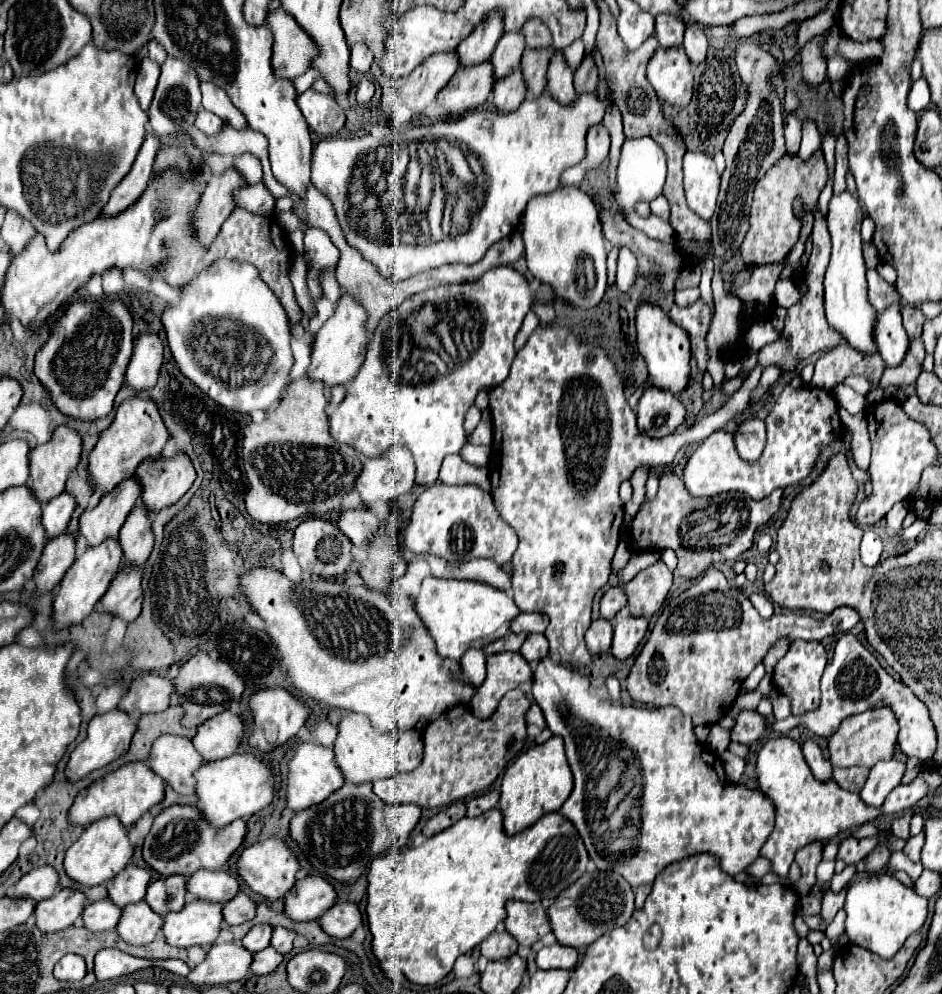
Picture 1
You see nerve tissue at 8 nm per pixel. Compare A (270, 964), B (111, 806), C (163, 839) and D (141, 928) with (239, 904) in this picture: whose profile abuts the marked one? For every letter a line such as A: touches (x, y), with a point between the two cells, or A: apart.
A: apart
B: apart
C: apart
D: apart

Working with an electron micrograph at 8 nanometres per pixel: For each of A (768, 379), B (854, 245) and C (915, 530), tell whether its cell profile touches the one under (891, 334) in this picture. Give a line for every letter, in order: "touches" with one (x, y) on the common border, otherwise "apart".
A: apart
B: touches (874, 334)
C: apart

